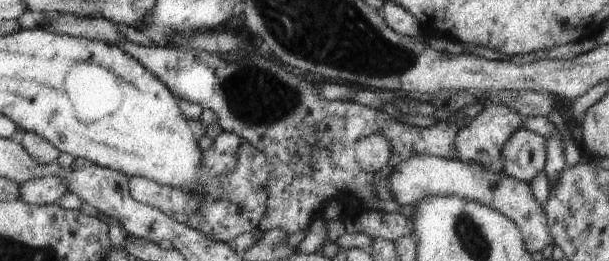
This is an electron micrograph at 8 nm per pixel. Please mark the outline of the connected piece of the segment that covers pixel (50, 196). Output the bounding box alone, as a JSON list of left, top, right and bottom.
[17,177,67,205]

